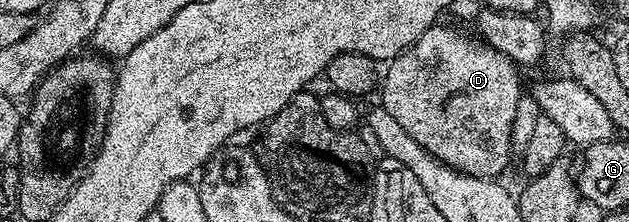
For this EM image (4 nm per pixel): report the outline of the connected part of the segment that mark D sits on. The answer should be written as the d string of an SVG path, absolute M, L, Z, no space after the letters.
M436 23L428 31L424 31L424 35L420 35L420 39L416 39L416 43L412 43L399 57L394 58L385 66L386 73L384 69L384 76L380 81L380 93L382 89L381 108L386 109L388 115L396 118L396 123L400 123L400 127L404 127L404 131L408 131L408 135L412 135L412 139L416 139L421 147L426 148L431 155L444 162L448 167L458 169L470 176L501 178L501 173L505 171L510 157L512 158L510 136L512 135L512 119L516 119L516 103L524 96L524 89L518 82L519 66L515 65L512 59L508 59L508 55L500 55L500 51L496 51L485 41L475 39L473 36L471 36L472 38L465 37L460 30L449 29L448 26L442 24Z

